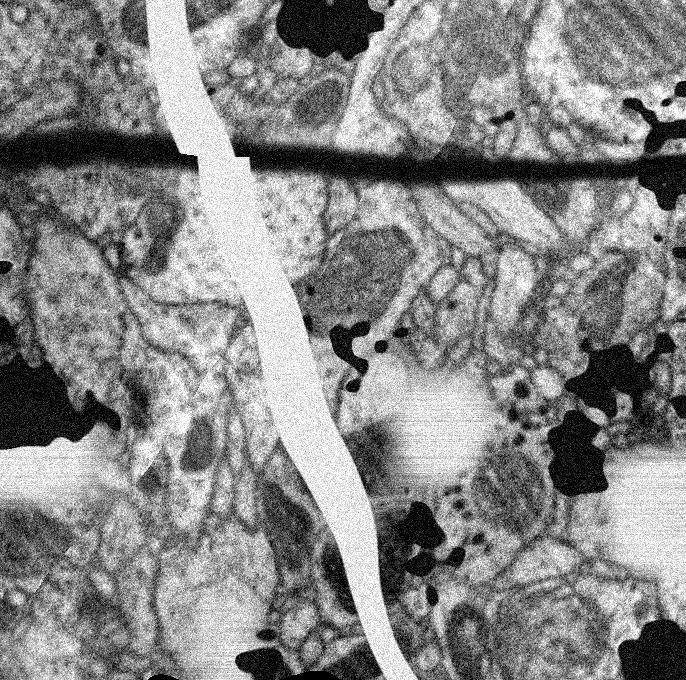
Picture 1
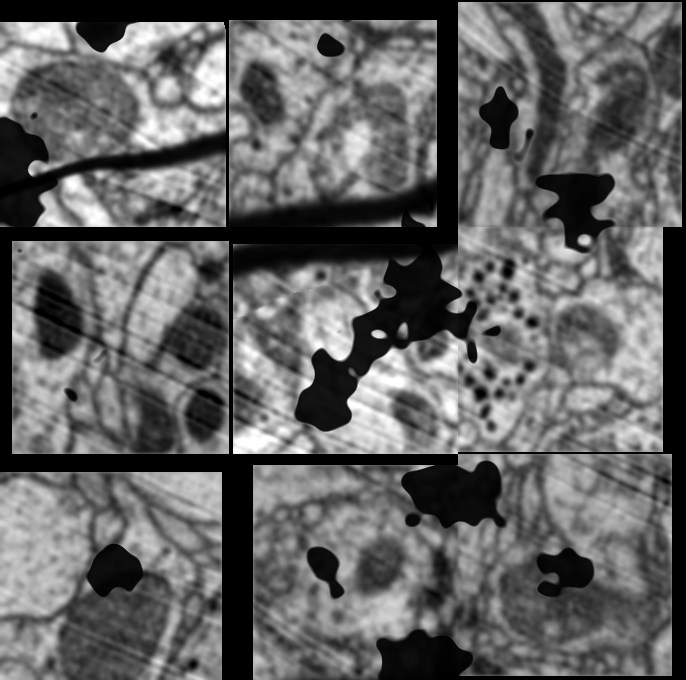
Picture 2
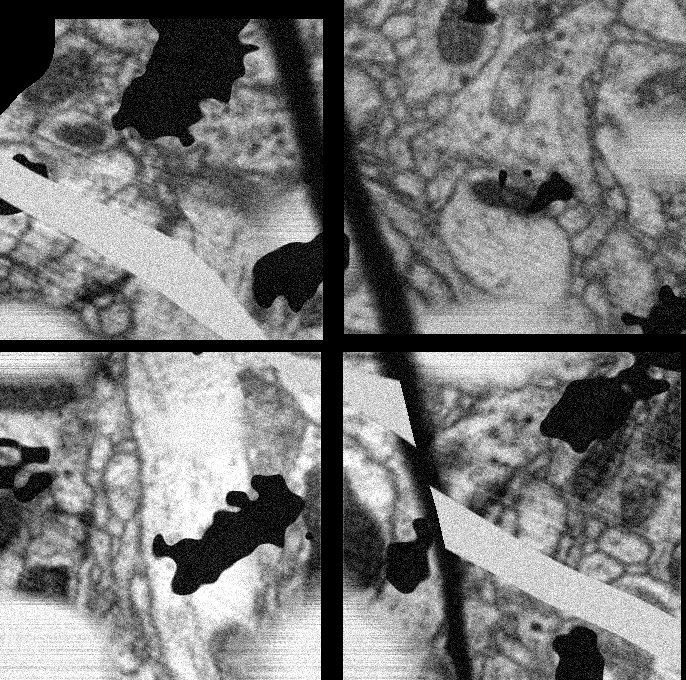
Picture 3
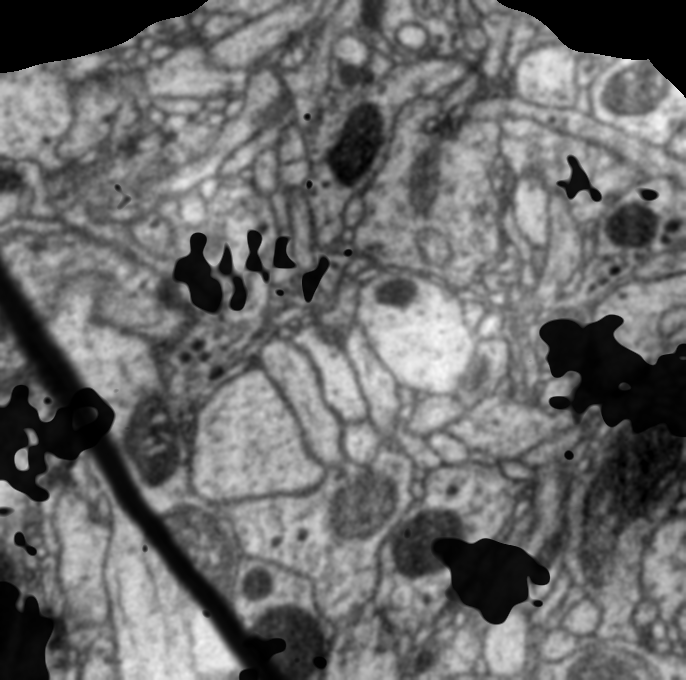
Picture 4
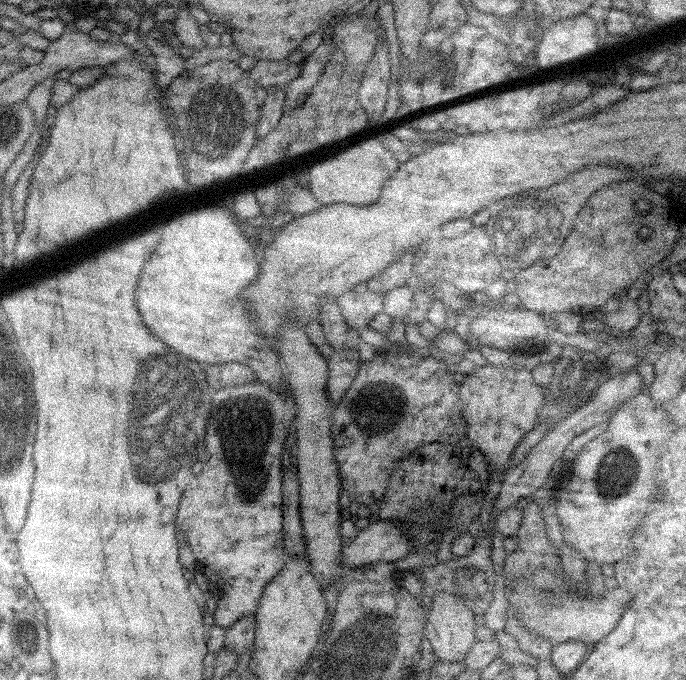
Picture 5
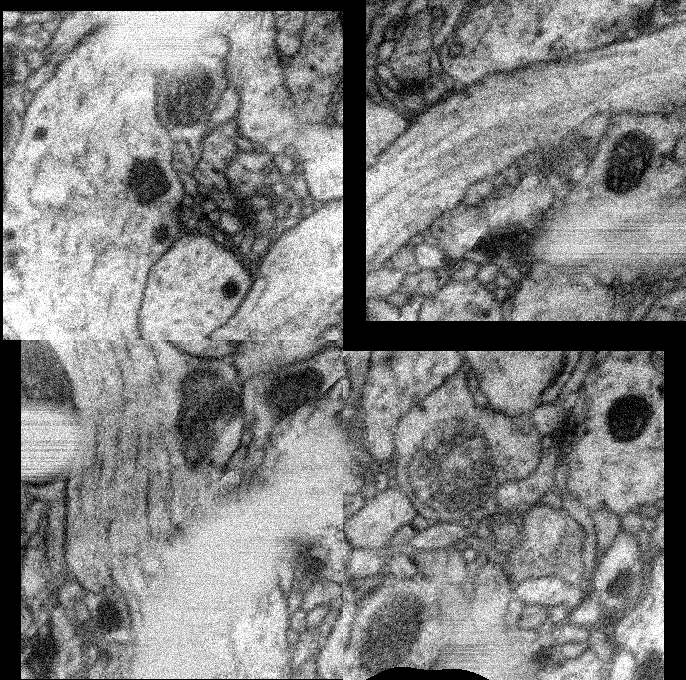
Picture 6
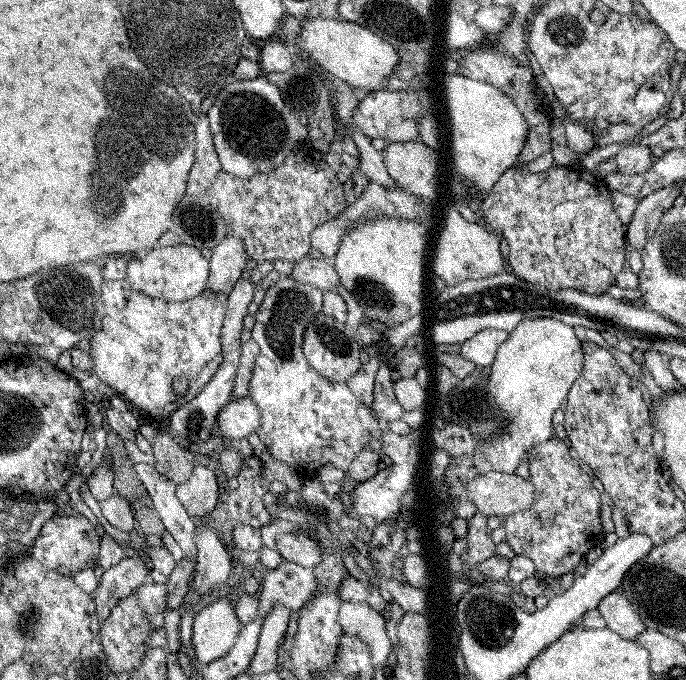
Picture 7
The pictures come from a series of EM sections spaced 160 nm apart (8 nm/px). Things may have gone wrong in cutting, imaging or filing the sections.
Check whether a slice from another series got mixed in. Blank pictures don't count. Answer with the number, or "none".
7

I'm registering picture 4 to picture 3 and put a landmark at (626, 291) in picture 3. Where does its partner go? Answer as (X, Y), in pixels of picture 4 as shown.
(549, 381)

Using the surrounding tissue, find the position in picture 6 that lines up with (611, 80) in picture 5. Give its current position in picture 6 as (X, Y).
(619, 27)

